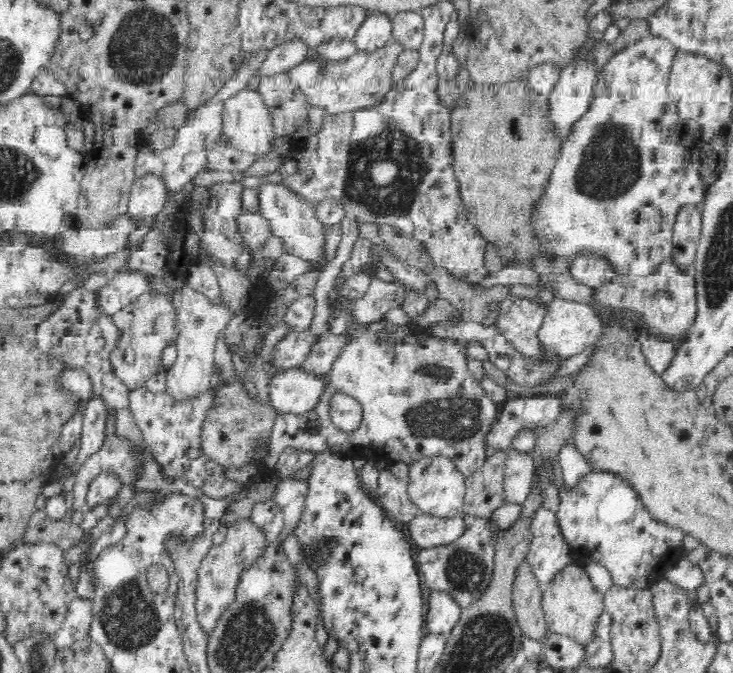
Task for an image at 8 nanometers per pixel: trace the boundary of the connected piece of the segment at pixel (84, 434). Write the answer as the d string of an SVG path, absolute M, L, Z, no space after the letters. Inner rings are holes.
M92 397L87 401L86 416L81 432L81 438L77 444L79 453L75 458L74 464L66 469L71 472L77 472L81 466L86 462L88 457L98 452L106 439L105 425L107 421L107 409L104 402L98 397Z

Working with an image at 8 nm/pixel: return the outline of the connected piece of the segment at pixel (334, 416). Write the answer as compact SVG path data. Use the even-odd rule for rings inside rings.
M342 393L331 399L330 417L336 428L349 433L360 427L363 411L355 398Z

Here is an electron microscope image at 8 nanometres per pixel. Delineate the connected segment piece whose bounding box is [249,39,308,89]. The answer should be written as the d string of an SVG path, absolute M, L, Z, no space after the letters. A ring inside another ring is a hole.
M294 39L288 41L284 46L275 46L270 49L258 74L249 81L250 86L256 89L262 77L271 77L283 71L289 71L306 61L307 50L306 43L302 43L300 39Z

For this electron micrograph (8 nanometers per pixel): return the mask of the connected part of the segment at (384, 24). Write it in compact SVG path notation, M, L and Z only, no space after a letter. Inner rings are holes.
M368 12L360 24L353 41L360 50L378 50L386 46L392 38L393 24L391 16L382 12Z

